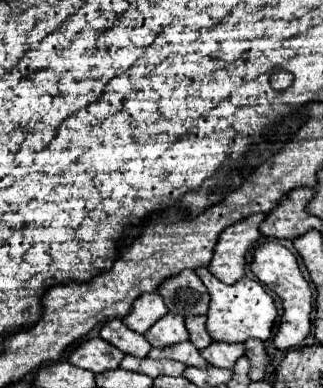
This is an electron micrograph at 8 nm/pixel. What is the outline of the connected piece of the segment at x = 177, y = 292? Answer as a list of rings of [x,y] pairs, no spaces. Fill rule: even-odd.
[[[181,271],[165,279],[157,293],[163,297],[171,313],[181,313],[183,317],[207,313],[209,293],[193,271]]]

